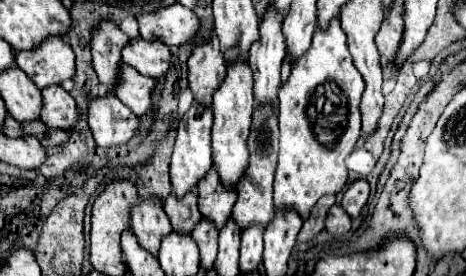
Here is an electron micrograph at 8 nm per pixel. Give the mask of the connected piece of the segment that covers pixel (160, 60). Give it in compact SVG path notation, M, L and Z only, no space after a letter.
M130 39L122 49L122 61L148 77L162 77L170 67L170 49L162 41Z

